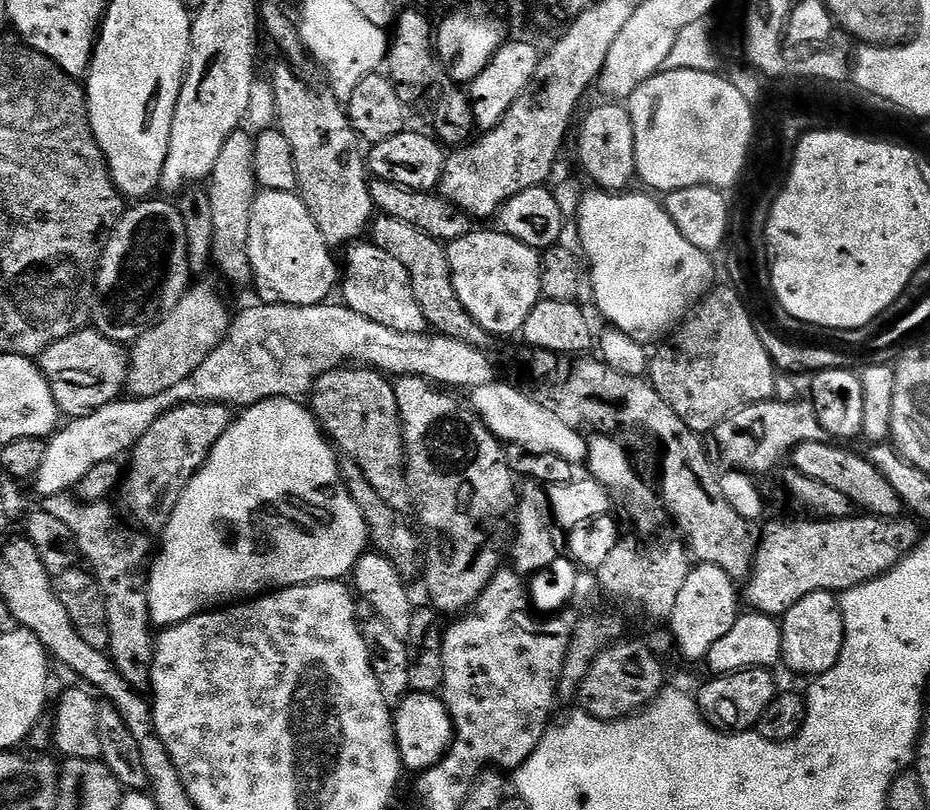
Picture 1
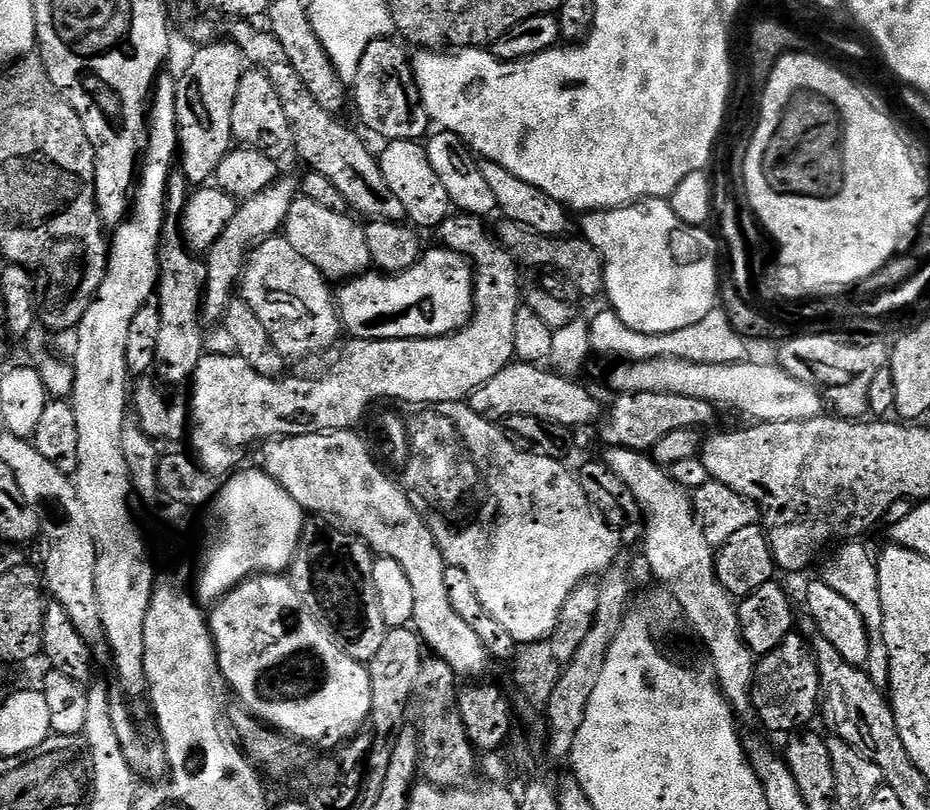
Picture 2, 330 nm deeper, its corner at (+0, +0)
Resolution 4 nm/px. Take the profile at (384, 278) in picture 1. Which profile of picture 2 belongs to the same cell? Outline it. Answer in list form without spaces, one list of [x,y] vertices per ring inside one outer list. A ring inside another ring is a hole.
[[[298,198],[294,201],[290,206],[290,214],[286,214],[282,235],[290,242],[290,246],[294,246],[303,258],[312,262],[329,281],[344,282],[367,273],[373,267],[364,224],[357,222],[351,215],[327,209],[312,200]]]

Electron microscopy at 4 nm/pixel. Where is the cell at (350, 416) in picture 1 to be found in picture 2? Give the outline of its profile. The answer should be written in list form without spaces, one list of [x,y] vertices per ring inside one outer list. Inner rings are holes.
[[[283,235],[259,241],[246,257],[242,299],[262,318],[274,346],[286,357],[300,360],[332,348],[342,336],[342,321],[333,289],[312,262],[302,257]]]

